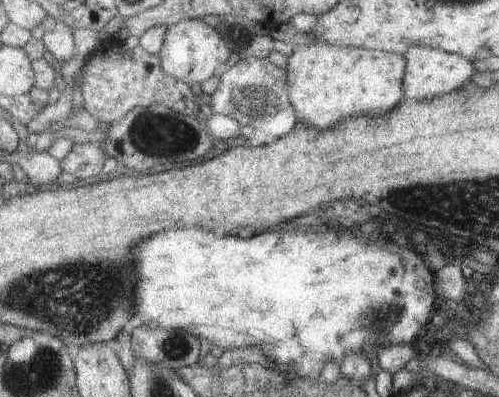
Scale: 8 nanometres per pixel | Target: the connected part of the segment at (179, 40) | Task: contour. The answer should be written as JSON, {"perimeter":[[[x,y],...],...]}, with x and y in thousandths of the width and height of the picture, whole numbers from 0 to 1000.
{"perimeter":[[[369,48],[339,63],[321,141],[327,174],[339,194],[375,207],[383,217],[389,207],[405,212],[417,196],[441,189],[445,161],[453,161],[465,134],[465,118],[433,68],[411,60],[403,48]]]}

